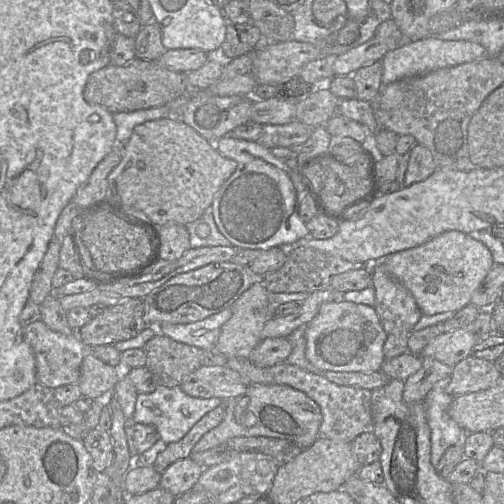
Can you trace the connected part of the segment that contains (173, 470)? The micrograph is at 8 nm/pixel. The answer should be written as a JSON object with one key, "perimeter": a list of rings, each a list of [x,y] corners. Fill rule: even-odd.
{"perimeter":[[[191,457],[178,460],[162,472],[159,486],[178,497],[195,486],[203,471]]]}

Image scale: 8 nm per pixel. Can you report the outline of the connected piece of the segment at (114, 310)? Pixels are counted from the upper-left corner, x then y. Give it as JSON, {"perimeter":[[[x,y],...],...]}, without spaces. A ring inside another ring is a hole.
{"perimeter":[[[127,299],[105,308],[75,333],[88,349],[132,339],[147,327],[144,299]]]}

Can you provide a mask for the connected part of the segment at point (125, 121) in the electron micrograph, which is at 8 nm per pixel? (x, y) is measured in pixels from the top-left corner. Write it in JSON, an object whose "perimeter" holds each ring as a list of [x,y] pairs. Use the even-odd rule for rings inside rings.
{"perimeter":[[[166,106],[114,113],[117,145],[123,146],[129,140],[137,125],[168,117],[169,110]]]}

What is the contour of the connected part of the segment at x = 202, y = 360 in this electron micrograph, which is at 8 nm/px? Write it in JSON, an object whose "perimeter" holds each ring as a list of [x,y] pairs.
{"perimeter":[[[162,334],[150,339],[143,350],[147,357],[146,367],[153,374],[158,386],[180,387],[189,374],[207,363],[206,351],[176,342]]]}

